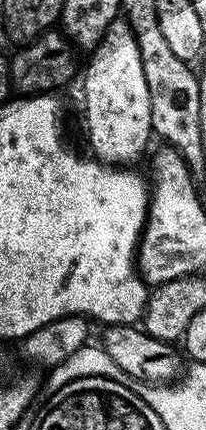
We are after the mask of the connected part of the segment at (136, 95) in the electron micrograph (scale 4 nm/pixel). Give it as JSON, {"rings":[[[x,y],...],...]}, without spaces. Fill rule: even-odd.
{"rings":[[[124,18],[113,20],[105,35],[92,48],[89,64],[85,67],[85,123],[89,126],[89,147],[96,158],[105,165],[121,165],[137,159],[151,140],[151,105],[147,93],[147,79],[143,77],[143,65],[139,57],[137,37]]]}

